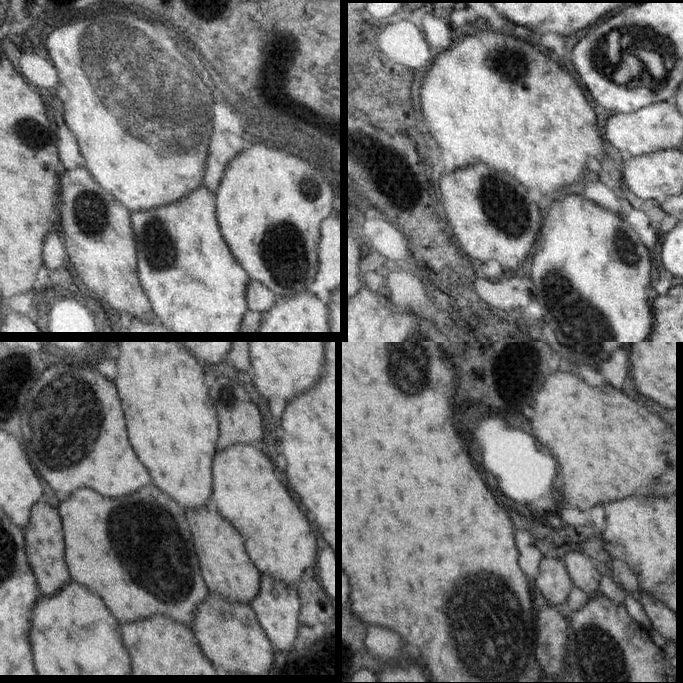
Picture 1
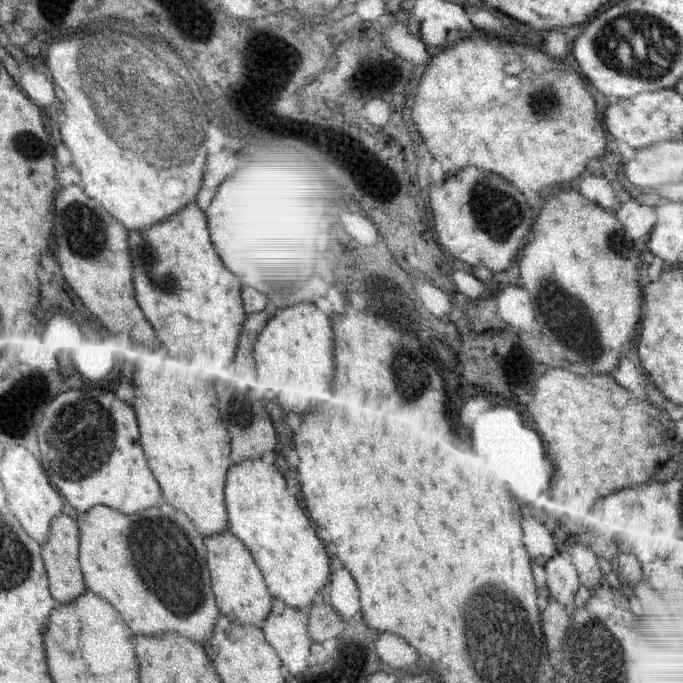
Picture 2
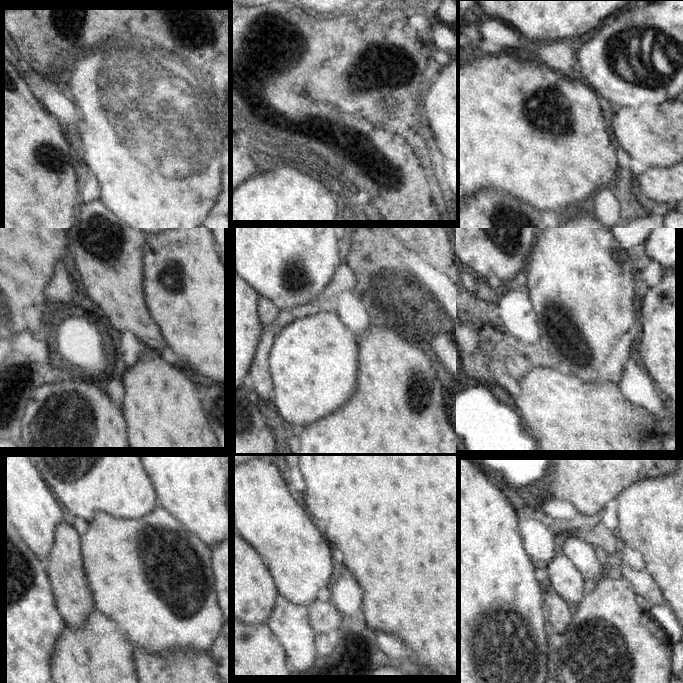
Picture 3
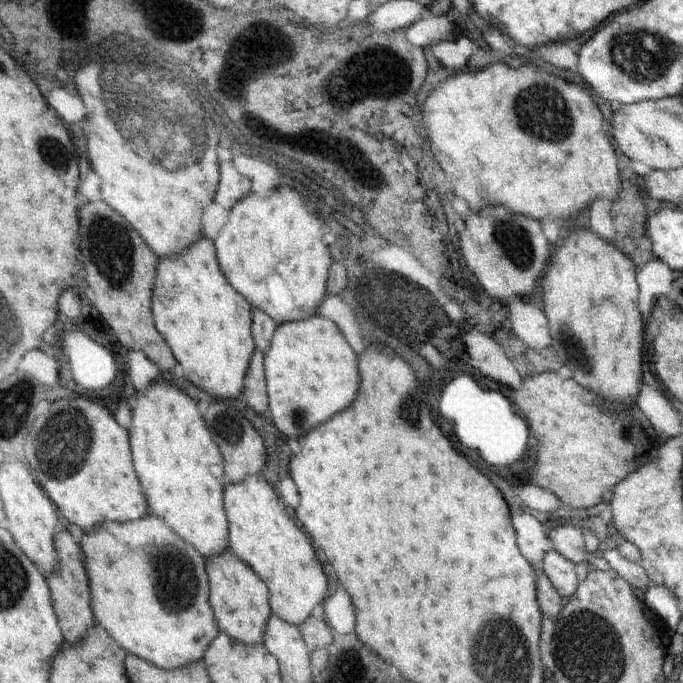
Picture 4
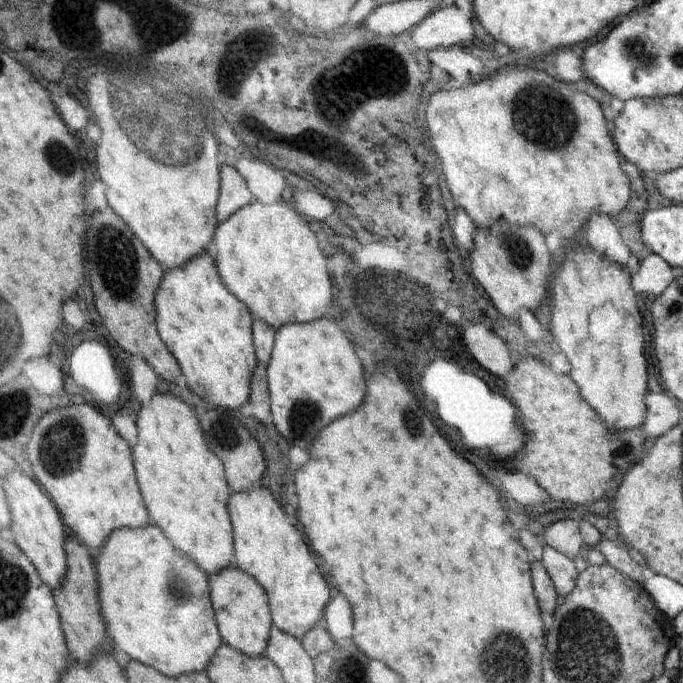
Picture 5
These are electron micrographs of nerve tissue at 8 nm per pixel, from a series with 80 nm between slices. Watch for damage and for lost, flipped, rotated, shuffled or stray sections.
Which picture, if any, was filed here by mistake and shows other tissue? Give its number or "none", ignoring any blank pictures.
none

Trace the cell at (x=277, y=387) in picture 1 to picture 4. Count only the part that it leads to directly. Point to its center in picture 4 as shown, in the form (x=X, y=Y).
(x=311, y=373)

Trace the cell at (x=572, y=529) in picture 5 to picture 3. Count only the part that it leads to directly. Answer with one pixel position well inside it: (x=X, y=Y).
(x=582, y=554)

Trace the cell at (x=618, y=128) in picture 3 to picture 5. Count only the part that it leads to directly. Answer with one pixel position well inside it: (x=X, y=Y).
(x=664, y=134)

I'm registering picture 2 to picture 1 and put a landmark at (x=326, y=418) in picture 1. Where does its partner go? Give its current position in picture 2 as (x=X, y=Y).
(x=342, y=422)

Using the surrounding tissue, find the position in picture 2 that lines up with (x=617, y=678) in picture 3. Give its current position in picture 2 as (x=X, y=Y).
(x=609, y=678)

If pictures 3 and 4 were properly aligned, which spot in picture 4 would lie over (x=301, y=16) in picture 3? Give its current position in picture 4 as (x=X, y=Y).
(x=296, y=24)

